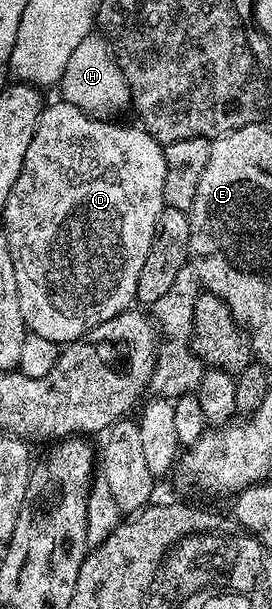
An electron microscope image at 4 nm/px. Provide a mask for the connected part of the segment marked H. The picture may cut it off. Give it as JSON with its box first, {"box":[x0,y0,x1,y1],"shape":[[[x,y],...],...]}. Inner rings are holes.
{"box":[59,31,132,115],"shape":[[[97,31],[79,41],[78,48],[71,53],[59,84],[60,91],[64,102],[92,115],[112,115],[115,111],[127,109],[132,102],[129,86],[112,48],[105,36]]]}

